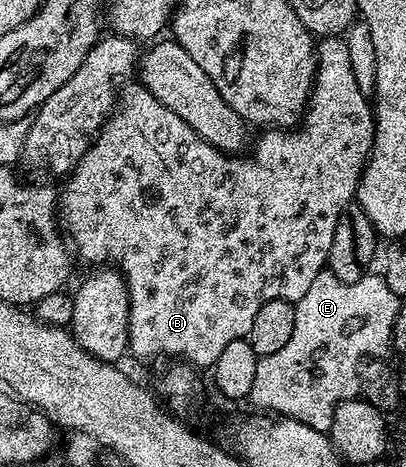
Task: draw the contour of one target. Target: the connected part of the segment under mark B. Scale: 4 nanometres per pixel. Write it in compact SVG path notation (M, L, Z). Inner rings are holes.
M342 36L325 37L317 45L314 88L310 92L310 102L306 105L300 123L289 130L263 132L266 133L258 140L258 156L222 152L204 138L200 138L196 130L192 130L192 126L188 126L188 122L180 118L180 114L172 114L172 110L161 104L147 88L134 82L131 88L126 88L123 92L121 89L120 99L114 111L110 113L109 120L103 124L101 132L95 135L78 165L65 177L66 185L60 188L56 213L61 231L68 237L77 259L79 256L90 264L113 266L120 273L130 299L128 352L131 357L134 355L142 360L150 360L153 356L174 356L170 358L177 358L195 369L213 369L216 358L220 358L220 353L224 351L224 346L249 337L252 321L256 319L256 313L260 311L260 306L264 306L264 302L297 302L304 298L304 294L308 294L308 286L316 282L316 274L320 274L327 267L332 250L332 234L336 234L336 218L340 218L340 214L357 197L362 171L366 169L370 151L374 148L374 110L371 101L364 94L360 94L356 74L352 74L352 61L348 59L348 46Z

